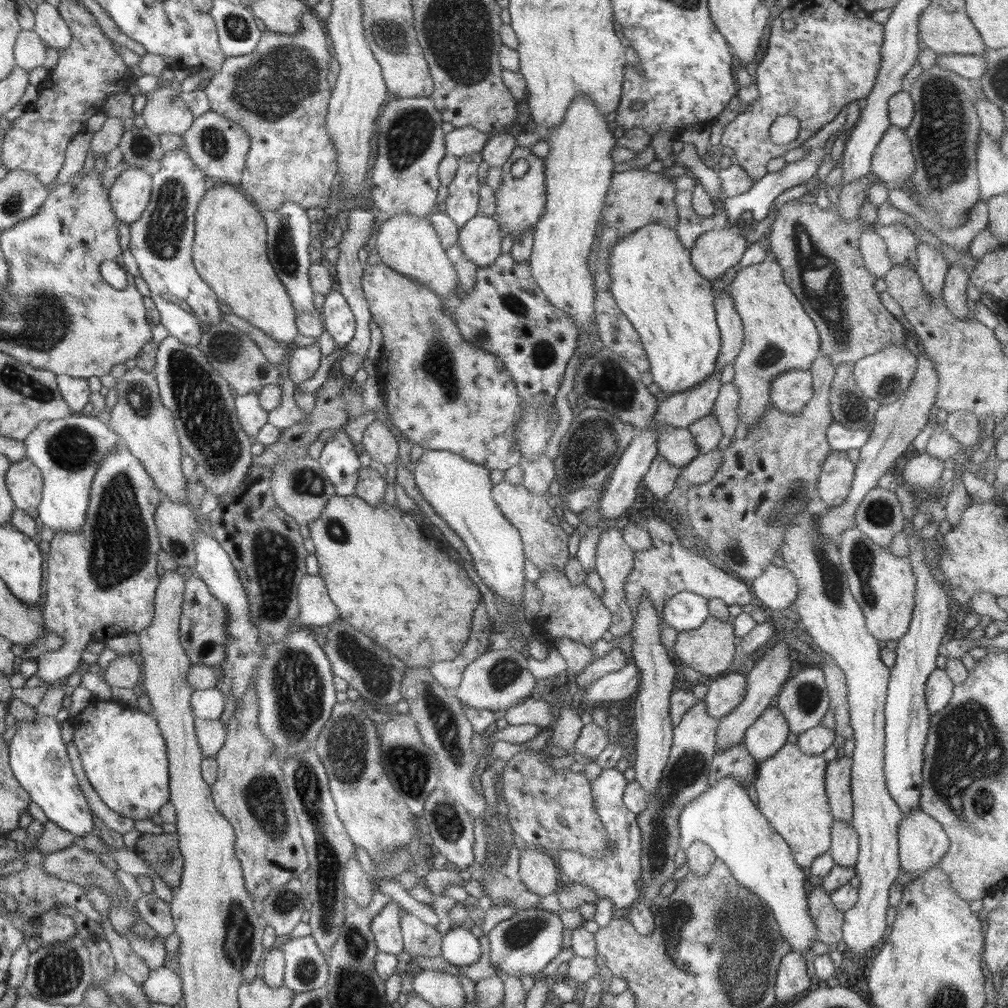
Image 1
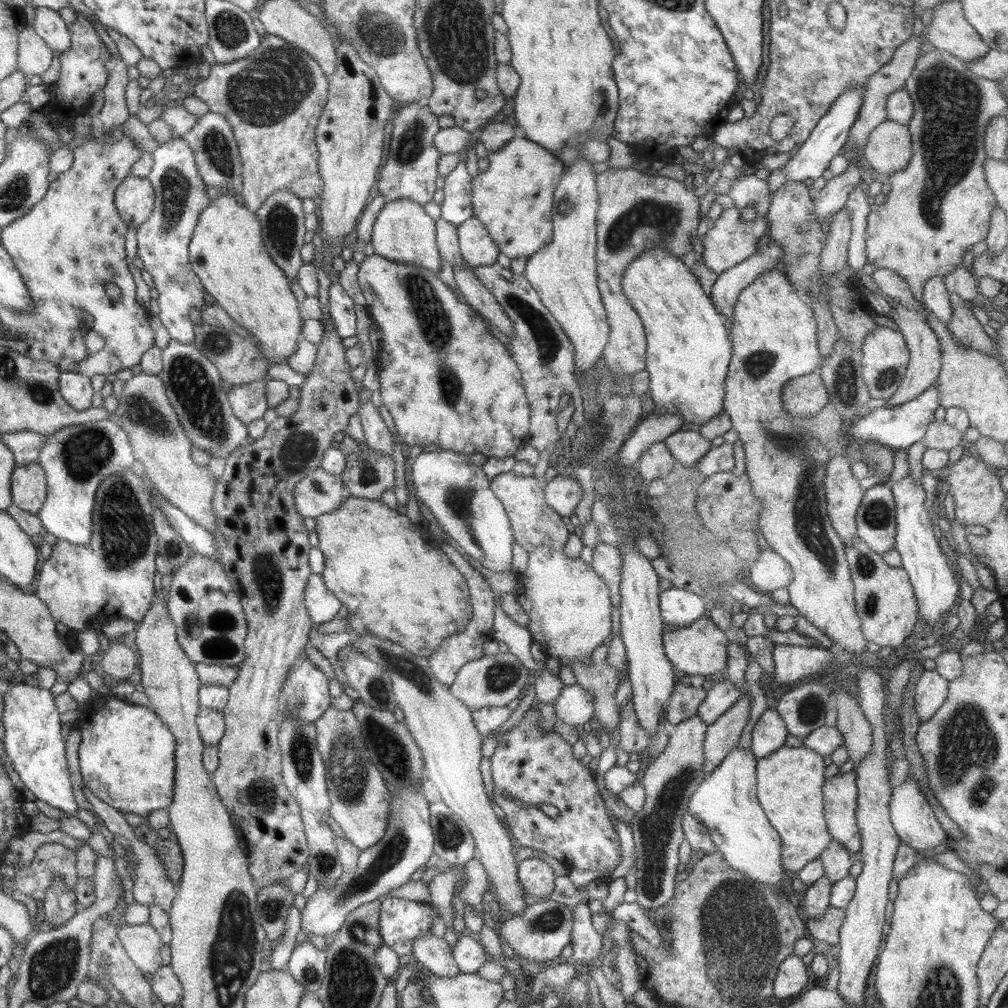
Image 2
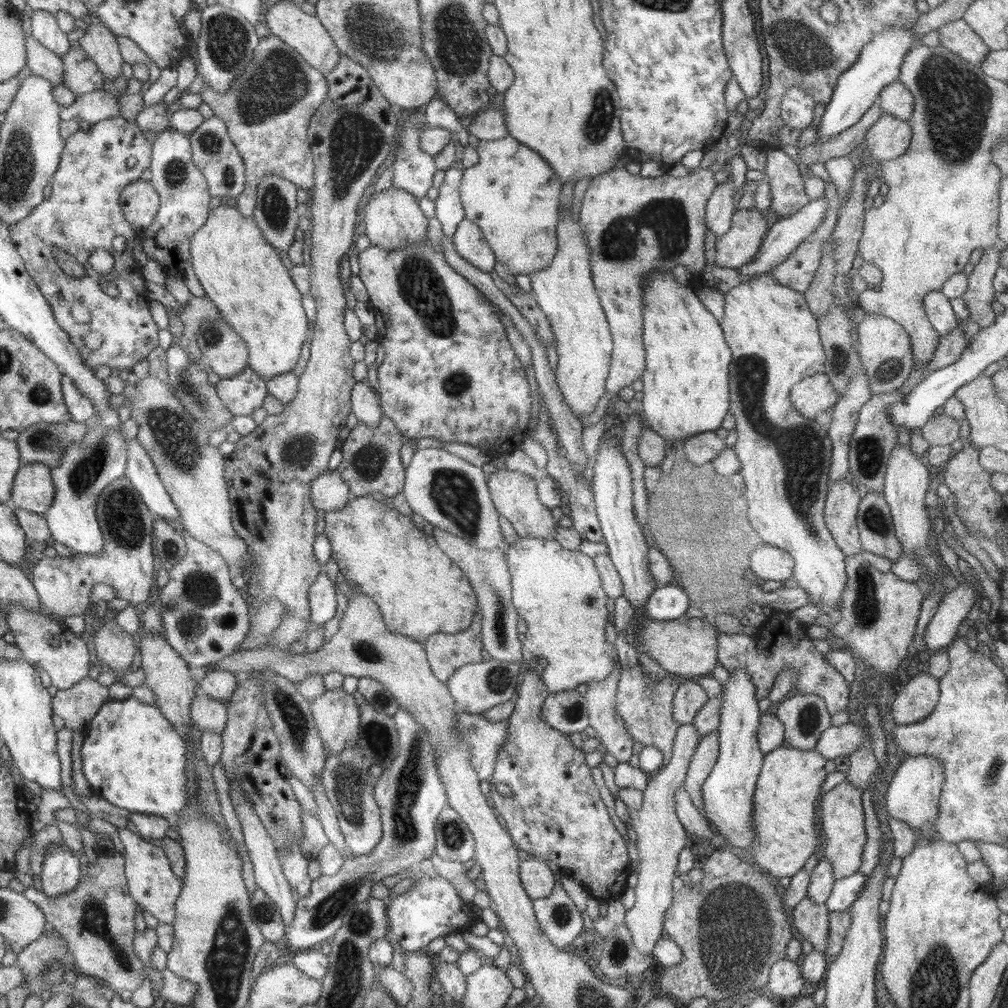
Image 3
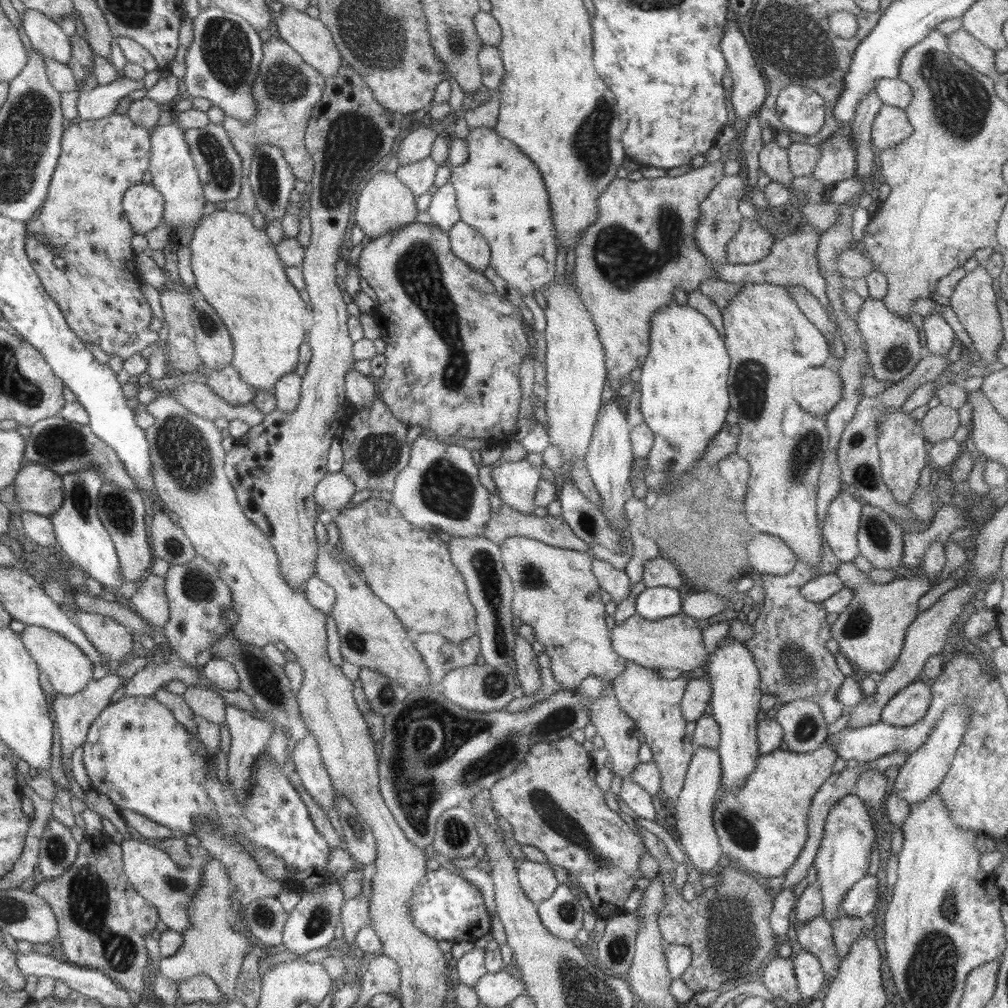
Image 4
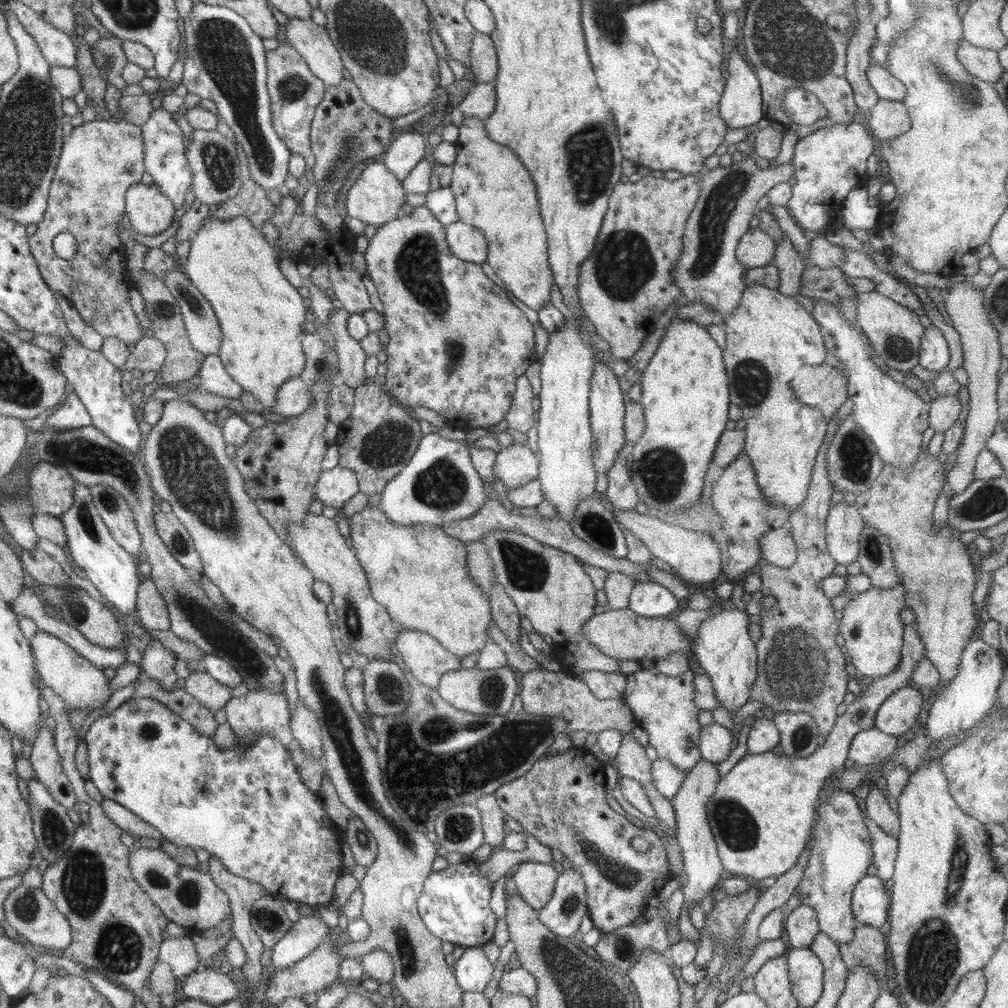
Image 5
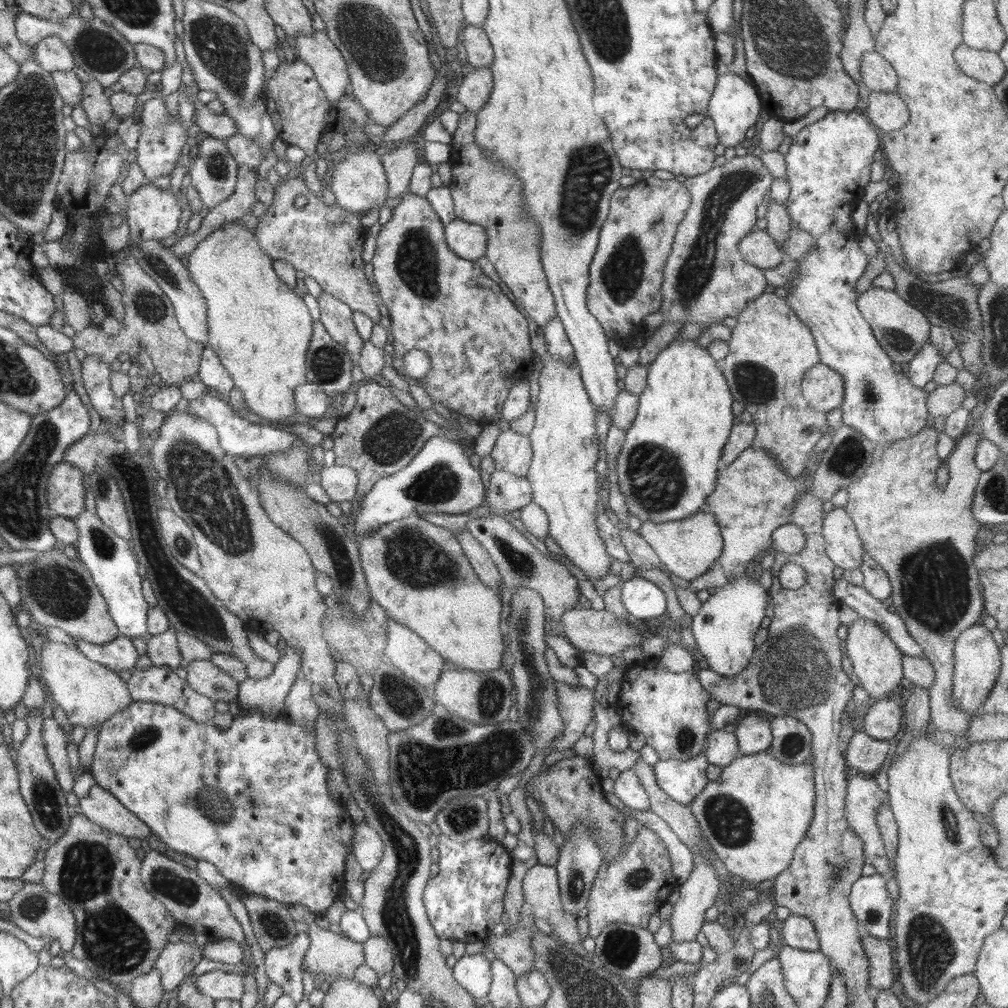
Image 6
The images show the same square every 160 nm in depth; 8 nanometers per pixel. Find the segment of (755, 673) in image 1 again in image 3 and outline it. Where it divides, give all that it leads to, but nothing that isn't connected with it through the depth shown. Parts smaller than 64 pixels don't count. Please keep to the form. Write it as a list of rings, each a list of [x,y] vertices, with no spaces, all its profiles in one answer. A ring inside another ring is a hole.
[[[714,731],[699,737],[698,746],[690,761],[683,788],[691,796],[694,806],[703,814],[702,785],[708,778],[719,755],[719,734]]]

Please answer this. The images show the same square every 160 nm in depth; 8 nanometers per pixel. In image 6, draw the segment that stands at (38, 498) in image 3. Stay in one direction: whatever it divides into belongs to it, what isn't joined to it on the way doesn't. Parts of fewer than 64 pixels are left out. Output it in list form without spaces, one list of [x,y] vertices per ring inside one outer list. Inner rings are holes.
[[[69,463],[54,466],[47,483],[47,502],[55,515],[73,519],[86,509],[84,474]]]

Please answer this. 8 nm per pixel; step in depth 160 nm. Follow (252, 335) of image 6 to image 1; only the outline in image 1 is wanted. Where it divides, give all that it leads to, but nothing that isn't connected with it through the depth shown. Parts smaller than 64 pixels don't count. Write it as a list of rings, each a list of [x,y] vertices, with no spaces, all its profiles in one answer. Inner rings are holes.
[[[232,184],[216,185],[206,191],[195,214],[193,242],[193,265],[198,274],[210,285],[221,304],[226,304],[232,313],[256,328],[263,330],[274,340],[288,346],[299,334],[295,310],[288,291],[284,288],[267,257],[266,226],[261,210]]]

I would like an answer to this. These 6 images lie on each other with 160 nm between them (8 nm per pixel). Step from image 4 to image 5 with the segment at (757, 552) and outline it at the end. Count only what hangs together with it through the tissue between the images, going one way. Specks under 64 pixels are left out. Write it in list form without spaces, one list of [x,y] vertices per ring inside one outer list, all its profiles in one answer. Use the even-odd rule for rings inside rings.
[[[789,526],[763,534],[759,538],[759,547],[768,566],[788,569],[797,559],[797,548]]]

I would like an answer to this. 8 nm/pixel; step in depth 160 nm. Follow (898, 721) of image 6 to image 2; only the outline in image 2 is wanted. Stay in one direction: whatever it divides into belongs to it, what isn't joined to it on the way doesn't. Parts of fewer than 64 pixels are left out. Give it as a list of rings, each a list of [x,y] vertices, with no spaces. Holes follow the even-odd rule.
[[[925,671],[915,683],[915,712],[922,722],[936,715],[948,696],[948,683],[939,672]]]

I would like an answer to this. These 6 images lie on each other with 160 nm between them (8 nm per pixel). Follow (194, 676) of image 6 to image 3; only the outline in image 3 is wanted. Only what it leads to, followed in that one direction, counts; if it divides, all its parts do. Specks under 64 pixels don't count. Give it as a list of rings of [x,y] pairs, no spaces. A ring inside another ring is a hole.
[[[201,692],[193,698],[192,704],[190,704],[190,718],[193,721],[193,724],[202,732],[209,730],[210,732],[222,734],[227,723],[227,714],[225,702],[214,700]]]

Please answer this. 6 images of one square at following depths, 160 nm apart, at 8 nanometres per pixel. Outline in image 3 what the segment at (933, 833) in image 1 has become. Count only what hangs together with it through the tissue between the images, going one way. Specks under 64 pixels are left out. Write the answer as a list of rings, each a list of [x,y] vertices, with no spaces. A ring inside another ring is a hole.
[[[920,755],[905,759],[896,769],[886,792],[886,810],[889,816],[903,820],[916,834],[927,824],[935,824],[939,813],[944,773],[943,762],[935,757]]]

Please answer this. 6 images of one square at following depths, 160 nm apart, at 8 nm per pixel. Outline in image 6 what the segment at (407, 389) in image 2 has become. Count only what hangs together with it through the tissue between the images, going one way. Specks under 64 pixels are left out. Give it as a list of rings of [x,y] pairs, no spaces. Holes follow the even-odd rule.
[[[410,191],[406,192],[404,198],[399,205],[393,208],[392,218],[386,224],[383,224],[380,233],[376,237],[376,249],[373,259],[371,260],[374,267],[373,273],[375,278],[375,290],[377,291],[379,301],[381,301],[389,312],[389,319],[391,325],[388,327],[391,344],[394,346],[392,364],[394,370],[398,374],[405,374],[404,370],[404,355],[413,348],[418,350],[424,350],[430,356],[432,360],[432,366],[426,373],[426,376],[421,379],[417,379],[422,388],[428,393],[433,402],[440,402],[444,404],[446,408],[455,410],[460,414],[477,420],[481,423],[493,420],[493,418],[502,410],[504,401],[507,399],[511,386],[530,368],[530,364],[526,362],[533,361],[534,352],[531,349],[531,340],[529,337],[528,318],[523,310],[520,309],[517,302],[512,300],[501,287],[501,284],[494,282],[491,278],[488,278],[475,261],[466,260],[460,258],[457,254],[454,254],[445,241],[445,224],[439,219],[439,216],[435,213],[435,210],[430,206],[428,199],[424,196],[414,194]]]

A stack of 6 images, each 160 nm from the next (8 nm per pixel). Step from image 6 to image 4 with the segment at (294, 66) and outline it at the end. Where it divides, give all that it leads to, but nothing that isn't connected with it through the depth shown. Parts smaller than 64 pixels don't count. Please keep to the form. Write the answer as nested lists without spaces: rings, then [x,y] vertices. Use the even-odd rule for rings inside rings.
[[[270,37],[262,45],[263,57],[259,64],[259,76],[252,86],[252,97],[258,101],[255,117],[245,125],[237,118],[225,115],[221,124],[230,142],[240,155],[242,165],[240,194],[230,201],[226,201],[222,208],[228,212],[239,212],[251,218],[255,228],[265,230],[266,219],[259,212],[255,196],[249,181],[250,165],[254,151],[259,144],[273,144],[282,149],[283,156],[290,165],[295,178],[309,183],[313,177],[313,160],[305,147],[306,129],[313,106],[319,103],[325,88],[325,78],[313,69],[287,42],[280,37]]]

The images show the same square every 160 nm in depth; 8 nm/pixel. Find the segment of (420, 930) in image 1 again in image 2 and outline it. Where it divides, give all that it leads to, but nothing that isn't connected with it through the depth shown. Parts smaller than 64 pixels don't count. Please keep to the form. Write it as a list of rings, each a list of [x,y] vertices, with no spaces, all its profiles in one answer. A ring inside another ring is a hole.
[[[430,933],[416,938],[411,954],[417,967],[423,971],[433,973],[438,978],[456,978],[460,970],[453,960],[451,950],[444,938]]]

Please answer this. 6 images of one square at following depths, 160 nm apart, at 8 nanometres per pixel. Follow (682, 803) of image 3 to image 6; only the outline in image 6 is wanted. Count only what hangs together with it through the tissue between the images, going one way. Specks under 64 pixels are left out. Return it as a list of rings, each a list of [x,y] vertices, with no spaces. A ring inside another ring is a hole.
[[[661,661],[653,666],[631,666],[624,672],[620,692],[614,708],[620,714],[621,724],[627,732],[640,732],[646,738],[646,744],[656,750],[659,760],[678,759],[692,760],[705,748],[707,734],[710,731],[708,710],[706,704],[711,696],[700,684],[695,671],[670,672]]]

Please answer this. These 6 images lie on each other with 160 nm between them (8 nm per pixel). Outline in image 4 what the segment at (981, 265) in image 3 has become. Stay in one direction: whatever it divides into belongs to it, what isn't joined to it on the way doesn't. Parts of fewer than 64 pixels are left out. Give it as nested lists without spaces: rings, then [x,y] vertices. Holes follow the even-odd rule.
[[[979,266],[973,271],[966,272],[964,278],[956,285],[952,296],[950,296],[950,306],[962,323],[962,326],[969,332],[973,347],[976,364],[987,366],[996,361],[996,353],[1003,343],[1003,328],[1001,316],[997,309],[997,297],[992,287],[992,278],[988,271]]]

